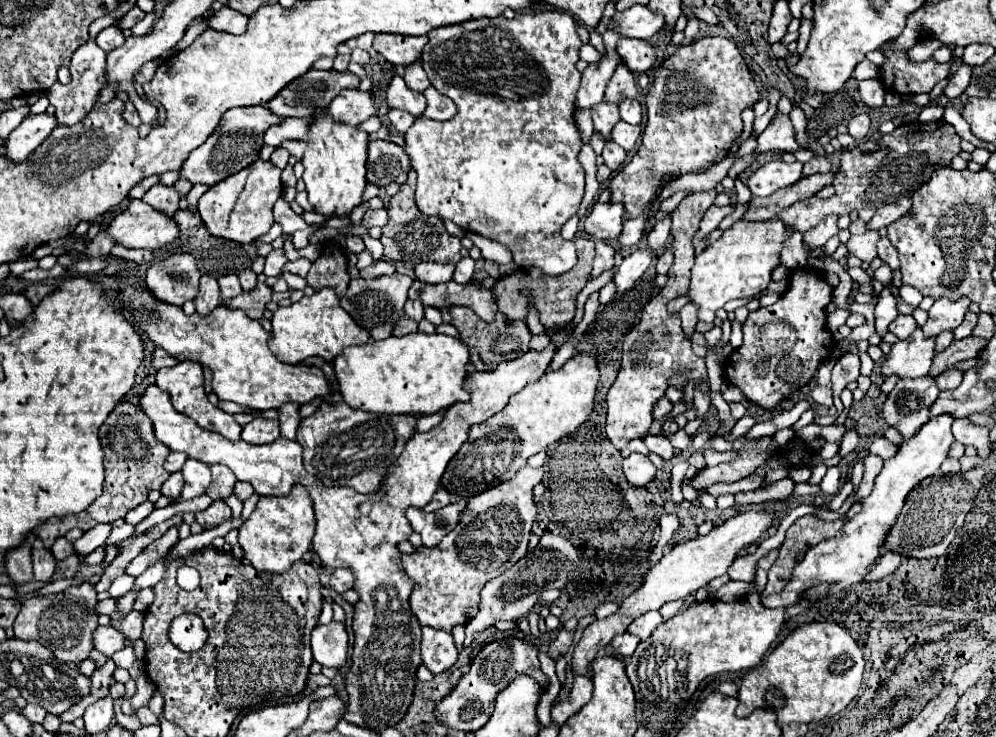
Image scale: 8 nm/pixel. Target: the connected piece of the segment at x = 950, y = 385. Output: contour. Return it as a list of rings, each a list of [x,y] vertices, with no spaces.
[[[959,368],[945,370],[941,376],[935,378],[935,382],[941,390],[955,390],[961,384],[961,380],[963,380],[963,370],[959,370]]]

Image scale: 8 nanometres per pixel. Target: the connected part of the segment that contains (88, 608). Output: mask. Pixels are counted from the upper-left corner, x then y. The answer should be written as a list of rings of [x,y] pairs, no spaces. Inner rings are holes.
[[[81,582],[79,586],[69,586],[65,592],[59,592],[59,594],[47,594],[47,596],[37,596],[37,598],[25,600],[21,604],[21,612],[19,612],[19,616],[17,616],[15,624],[13,624],[13,632],[21,640],[43,642],[43,646],[47,646],[55,654],[55,658],[59,658],[59,662],[75,662],[75,664],[79,664],[81,660],[89,658],[89,652],[93,650],[93,632],[99,626],[97,624],[99,612],[95,610],[97,602],[99,600],[97,600],[95,586],[89,584],[89,582]]]

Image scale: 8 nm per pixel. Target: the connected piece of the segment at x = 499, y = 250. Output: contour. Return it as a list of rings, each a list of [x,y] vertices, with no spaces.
[[[467,232],[467,236],[481,250],[481,254],[483,254],[485,260],[493,260],[497,264],[509,264],[513,260],[511,252],[503,244],[499,244],[495,240],[487,240],[481,234],[473,234],[473,232]]]

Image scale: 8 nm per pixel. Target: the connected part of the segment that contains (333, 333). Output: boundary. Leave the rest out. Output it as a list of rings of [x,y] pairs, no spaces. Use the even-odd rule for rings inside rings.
[[[323,288],[311,296],[303,296],[299,302],[291,306],[277,308],[271,318],[271,352],[285,364],[299,364],[309,356],[321,356],[327,362],[333,362],[335,356],[343,352],[343,348],[353,344],[365,344],[369,340],[367,330],[359,328],[353,318],[339,306],[339,298],[333,288]]]

